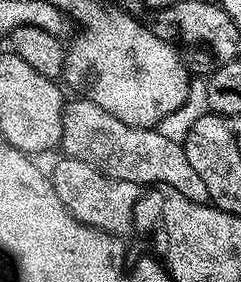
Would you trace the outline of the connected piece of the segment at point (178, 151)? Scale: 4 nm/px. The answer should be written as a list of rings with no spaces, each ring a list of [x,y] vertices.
[[[76,97],[73,103],[68,101],[63,104],[61,125],[58,147],[67,158],[86,161],[86,165],[94,165],[94,169],[118,181],[134,181],[141,185],[165,182],[174,185],[178,192],[190,201],[209,202],[206,184],[203,183],[202,177],[198,177],[194,165],[190,165],[183,146],[170,141],[170,137],[162,137],[159,129],[126,125],[118,121],[114,113],[106,113],[102,105],[94,105],[94,101],[83,97]]]

